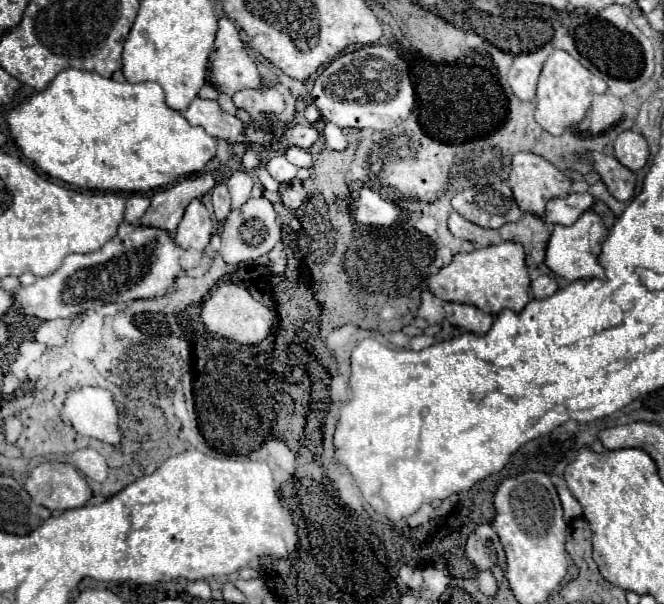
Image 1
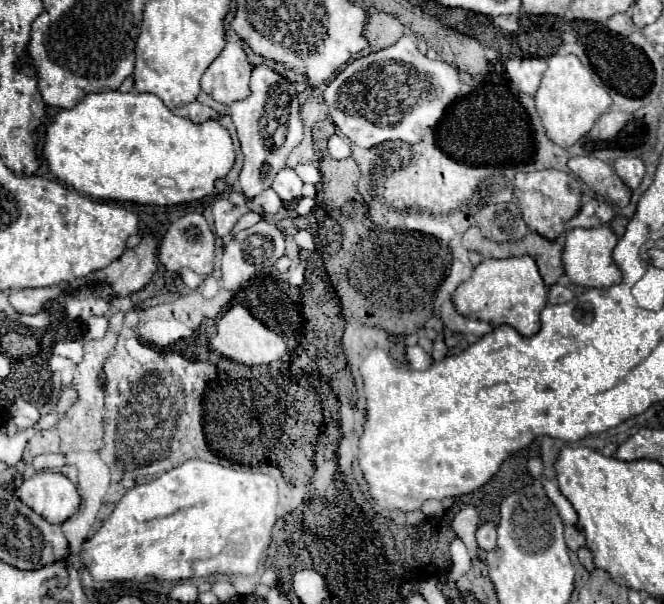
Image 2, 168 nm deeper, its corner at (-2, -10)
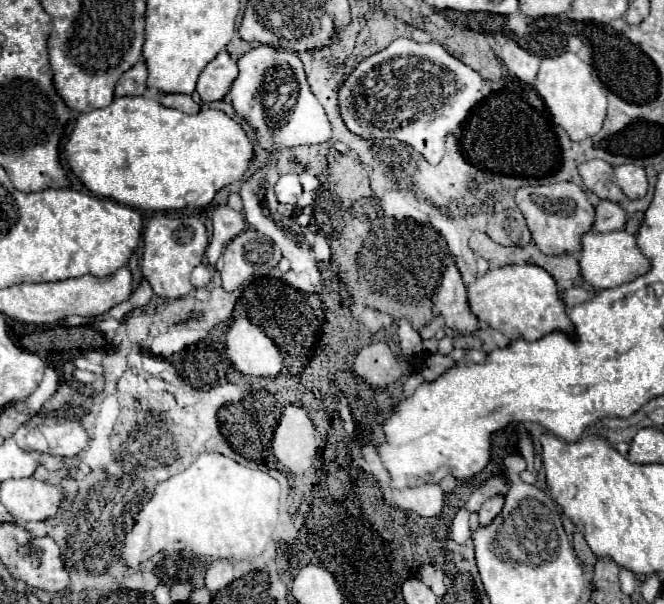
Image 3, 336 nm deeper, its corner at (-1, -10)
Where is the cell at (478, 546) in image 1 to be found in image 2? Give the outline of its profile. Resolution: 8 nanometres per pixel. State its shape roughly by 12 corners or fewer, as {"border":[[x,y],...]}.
{"border":[[482,524],[476,532],[480,548],[494,550],[496,524]]}

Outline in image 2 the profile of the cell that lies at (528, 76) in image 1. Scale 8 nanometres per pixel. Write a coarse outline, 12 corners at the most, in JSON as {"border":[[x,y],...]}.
{"border":[[512,58],[510,80],[524,94],[538,90],[544,58]]}

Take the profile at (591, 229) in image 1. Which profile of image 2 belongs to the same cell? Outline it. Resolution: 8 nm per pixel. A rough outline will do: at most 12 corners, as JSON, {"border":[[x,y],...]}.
{"border":[[610,226],[566,234],[572,284],[610,288],[622,280]]}

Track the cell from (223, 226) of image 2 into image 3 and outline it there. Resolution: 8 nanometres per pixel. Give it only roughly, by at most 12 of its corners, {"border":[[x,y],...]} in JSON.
{"border":[[219,206],[207,260],[215,266],[223,246],[245,230],[245,216]]}

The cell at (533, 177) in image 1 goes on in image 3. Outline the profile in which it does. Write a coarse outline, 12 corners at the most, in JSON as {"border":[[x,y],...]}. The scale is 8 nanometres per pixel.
{"border":[[573,182],[515,192],[545,254],[577,252],[595,210]]}

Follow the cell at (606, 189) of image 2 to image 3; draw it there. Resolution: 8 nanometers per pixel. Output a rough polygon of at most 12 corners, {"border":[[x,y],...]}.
{"border":[[605,160],[577,166],[583,184],[601,200],[621,202],[613,166]]}

